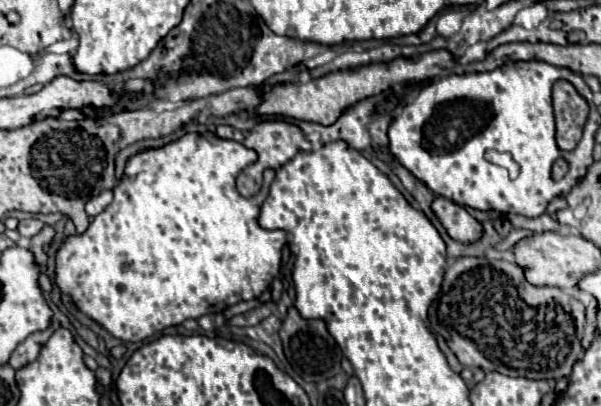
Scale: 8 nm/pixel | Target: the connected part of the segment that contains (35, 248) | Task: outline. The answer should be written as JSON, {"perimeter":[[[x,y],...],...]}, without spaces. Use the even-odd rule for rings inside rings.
{"perimeter":[[[45,225],[41,233],[37,233],[33,239],[31,239],[31,251],[35,253],[35,259],[37,263],[45,263],[49,259],[49,245],[55,237],[55,227],[51,225]]]}

